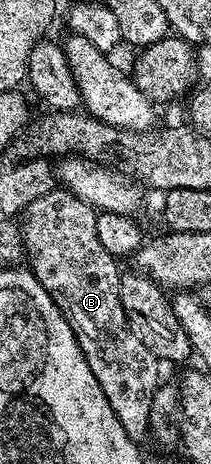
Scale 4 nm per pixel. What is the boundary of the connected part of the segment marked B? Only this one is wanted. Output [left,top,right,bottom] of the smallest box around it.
[24,188,162,443]

